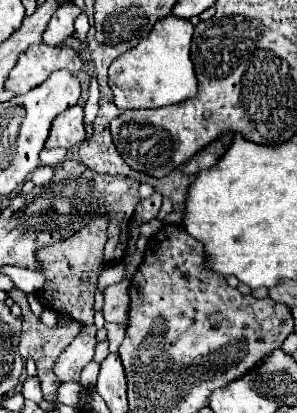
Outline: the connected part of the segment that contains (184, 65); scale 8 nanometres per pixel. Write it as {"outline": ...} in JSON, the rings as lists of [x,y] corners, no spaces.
{"outline":[[[165,16],[155,22],[147,38],[143,38],[135,48],[127,50],[109,68],[109,86],[113,90],[113,100],[119,110],[129,108],[159,108],[183,102],[197,92],[197,78],[193,62],[189,58],[189,46],[193,36],[193,24],[179,16]]]}

